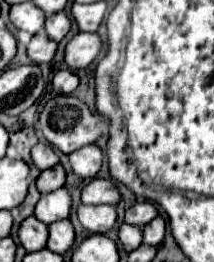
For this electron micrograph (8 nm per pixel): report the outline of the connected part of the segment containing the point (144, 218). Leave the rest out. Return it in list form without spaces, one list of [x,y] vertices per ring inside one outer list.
[[[136,203],[126,211],[124,221],[130,225],[136,225],[136,227],[142,227],[142,225],[150,223],[156,215],[158,215],[158,211],[152,203]]]

